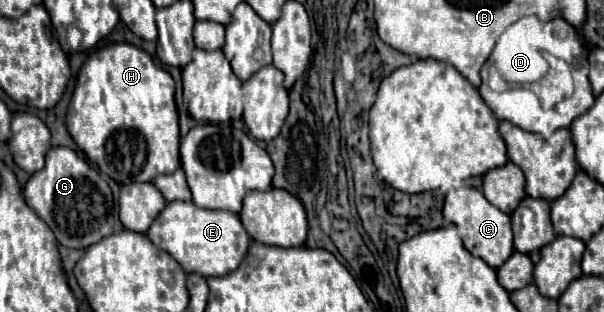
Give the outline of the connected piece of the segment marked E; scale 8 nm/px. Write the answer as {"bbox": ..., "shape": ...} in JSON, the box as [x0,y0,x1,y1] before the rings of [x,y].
{"bbox":[147,201,249,277],"shape":[[[193,201],[167,203],[157,221],[149,227],[147,237],[159,249],[165,249],[185,269],[185,273],[201,273],[203,277],[231,273],[243,261],[249,247],[249,235],[235,213],[201,209]]]}

